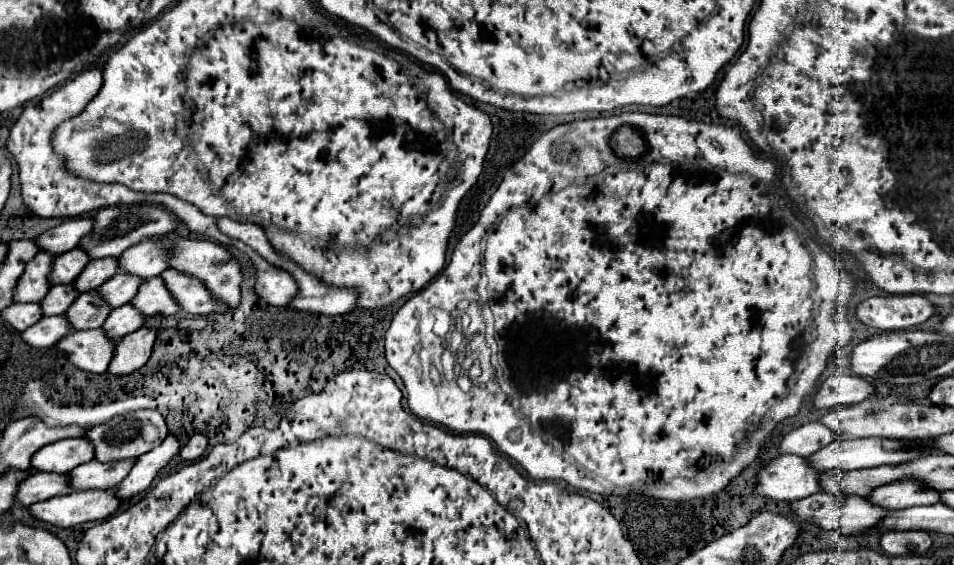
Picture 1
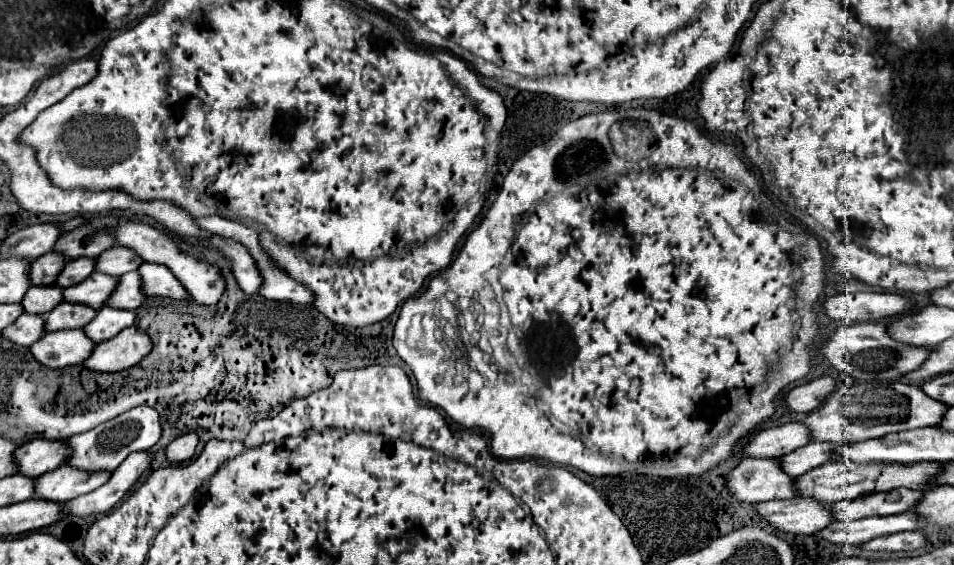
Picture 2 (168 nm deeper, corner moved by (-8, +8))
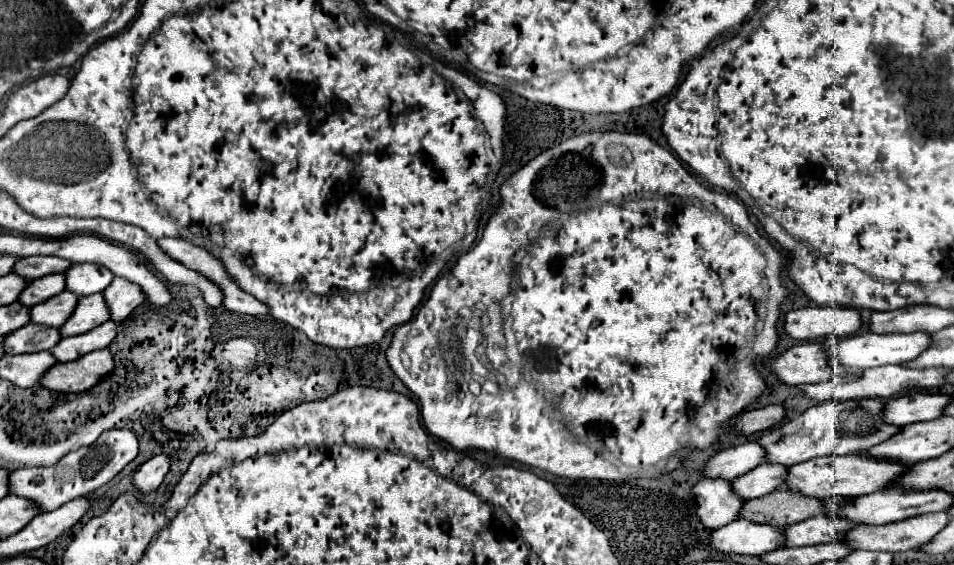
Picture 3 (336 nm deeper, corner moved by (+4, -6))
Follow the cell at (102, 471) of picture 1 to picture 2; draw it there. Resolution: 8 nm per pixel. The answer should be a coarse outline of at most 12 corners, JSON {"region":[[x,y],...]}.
{"region":[[65,466],[35,478],[33,498],[63,504],[109,474]]}

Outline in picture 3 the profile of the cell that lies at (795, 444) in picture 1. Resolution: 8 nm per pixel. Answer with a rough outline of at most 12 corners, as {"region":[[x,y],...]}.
{"region":[[745,442],[715,454],[705,476],[735,480],[765,462],[765,448]]}

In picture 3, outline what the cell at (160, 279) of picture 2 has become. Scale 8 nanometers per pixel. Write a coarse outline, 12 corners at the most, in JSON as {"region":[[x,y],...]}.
{"region":[[115,278],[103,294],[111,320],[125,320],[147,302],[137,284]]}

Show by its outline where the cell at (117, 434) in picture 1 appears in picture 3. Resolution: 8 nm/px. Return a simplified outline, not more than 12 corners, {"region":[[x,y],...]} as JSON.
{"region":[[129,430],[53,466],[11,472],[11,494],[51,512],[97,490],[139,452]]}

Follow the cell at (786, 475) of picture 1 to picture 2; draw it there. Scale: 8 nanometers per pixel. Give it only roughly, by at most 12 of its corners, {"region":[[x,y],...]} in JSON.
{"region":[[743,458],[725,482],[739,502],[793,498],[775,458]]}

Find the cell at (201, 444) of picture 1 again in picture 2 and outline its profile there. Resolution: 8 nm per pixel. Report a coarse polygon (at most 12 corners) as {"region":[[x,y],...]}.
{"region":[[183,434],[165,448],[171,464],[187,462],[197,446],[195,434]]}

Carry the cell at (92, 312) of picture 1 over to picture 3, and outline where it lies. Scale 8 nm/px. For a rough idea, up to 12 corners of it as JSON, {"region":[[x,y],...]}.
{"region":[[27,324],[5,336],[7,354],[51,350],[57,328]]}

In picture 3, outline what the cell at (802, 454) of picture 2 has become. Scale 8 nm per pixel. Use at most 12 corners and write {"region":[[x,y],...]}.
{"region":[[763,462],[735,478],[745,500],[761,498],[785,484],[781,464]]}

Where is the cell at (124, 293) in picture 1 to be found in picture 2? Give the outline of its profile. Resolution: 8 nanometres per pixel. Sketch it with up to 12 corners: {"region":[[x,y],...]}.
{"region":[[89,274],[63,290],[63,302],[99,310],[117,278]]}

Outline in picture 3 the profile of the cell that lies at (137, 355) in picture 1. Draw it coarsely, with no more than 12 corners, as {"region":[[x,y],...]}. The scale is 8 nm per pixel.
{"region":[[89,352],[55,364],[41,378],[49,390],[87,392],[115,368],[113,354]]}

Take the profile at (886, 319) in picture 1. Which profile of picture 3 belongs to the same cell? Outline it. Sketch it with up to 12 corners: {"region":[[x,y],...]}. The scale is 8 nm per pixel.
{"region":[[817,306],[785,316],[795,340],[853,336],[855,308]]}

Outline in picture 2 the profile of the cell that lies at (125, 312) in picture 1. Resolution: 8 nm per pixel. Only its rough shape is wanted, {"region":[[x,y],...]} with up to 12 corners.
{"region":[[97,310],[85,334],[105,342],[135,324],[131,310]]}

